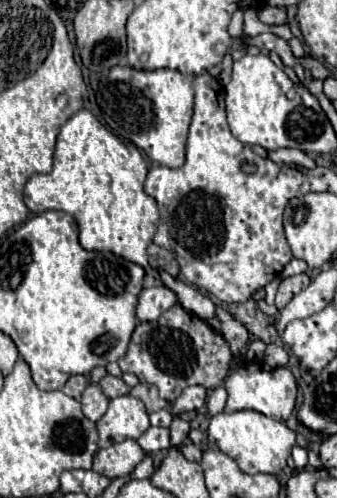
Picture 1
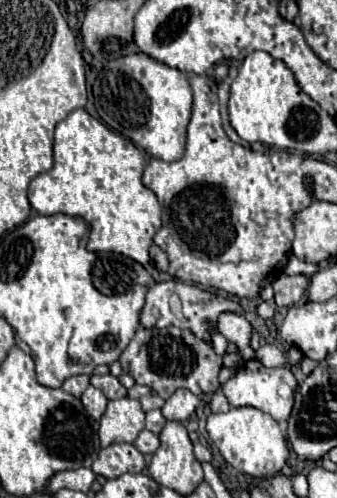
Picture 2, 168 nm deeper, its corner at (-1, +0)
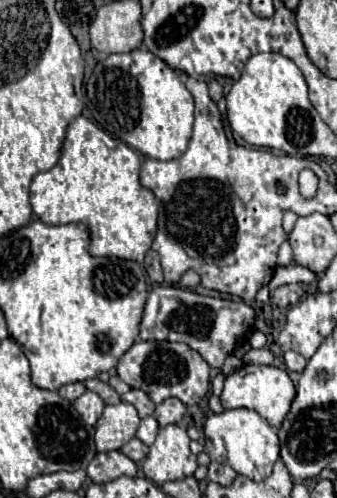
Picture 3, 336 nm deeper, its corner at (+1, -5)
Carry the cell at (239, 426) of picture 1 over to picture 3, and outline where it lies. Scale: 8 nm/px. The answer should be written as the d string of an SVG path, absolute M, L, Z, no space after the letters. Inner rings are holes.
M242 407L210 415L204 423L204 435L206 435L204 451L210 455L212 461L226 463L238 475L250 477L252 481L266 479L272 473L272 467L280 455L276 431L268 425L266 419L256 415L256 411L248 411Z

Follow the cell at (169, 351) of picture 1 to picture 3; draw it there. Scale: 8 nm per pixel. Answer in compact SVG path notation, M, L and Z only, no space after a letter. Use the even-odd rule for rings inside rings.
M138 339L116 365L118 377L134 389L142 389L154 403L178 397L186 405L198 405L210 391L210 365L186 343Z

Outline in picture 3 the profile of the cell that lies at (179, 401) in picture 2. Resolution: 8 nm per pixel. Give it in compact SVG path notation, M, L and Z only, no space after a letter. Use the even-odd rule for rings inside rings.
M176 397L162 401L160 405L156 405L156 411L154 411L154 417L158 419L160 427L166 427L170 423L180 423L184 415L186 415L186 405Z

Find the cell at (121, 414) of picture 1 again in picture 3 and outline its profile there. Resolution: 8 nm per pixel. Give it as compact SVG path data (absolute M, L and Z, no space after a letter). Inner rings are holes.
M118 403L118 405L106 405L102 417L96 423L96 449L98 451L112 451L124 447L128 443L140 425L140 417L134 405L130 403Z

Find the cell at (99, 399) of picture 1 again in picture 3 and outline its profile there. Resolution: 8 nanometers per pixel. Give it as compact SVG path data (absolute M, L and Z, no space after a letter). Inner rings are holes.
M86 391L82 397L78 397L74 401L74 407L76 411L80 413L80 417L88 423L88 425L94 425L98 421L98 417L102 415L102 409L104 409L104 401L92 393L92 391Z

